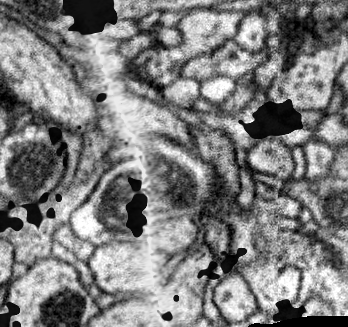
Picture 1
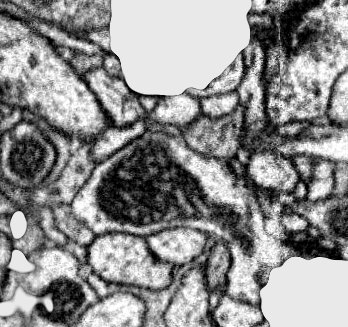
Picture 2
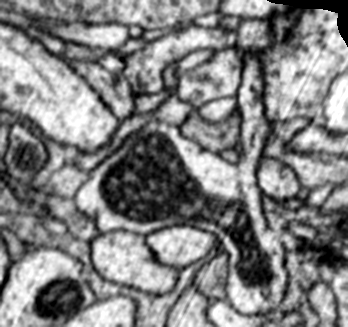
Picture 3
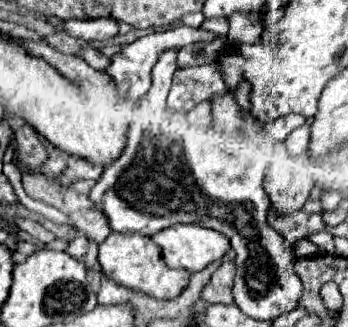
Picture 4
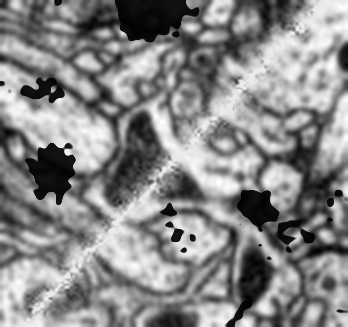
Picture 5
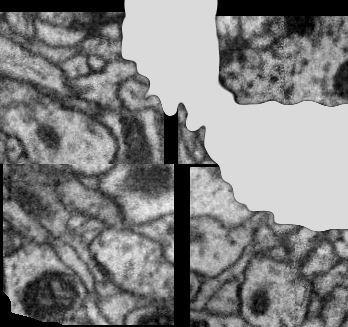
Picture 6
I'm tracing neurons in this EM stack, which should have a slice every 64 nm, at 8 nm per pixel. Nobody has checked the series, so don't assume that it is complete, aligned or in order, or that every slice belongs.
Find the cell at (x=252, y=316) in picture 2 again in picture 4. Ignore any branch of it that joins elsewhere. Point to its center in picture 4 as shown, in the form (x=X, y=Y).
(x=226, y=321)

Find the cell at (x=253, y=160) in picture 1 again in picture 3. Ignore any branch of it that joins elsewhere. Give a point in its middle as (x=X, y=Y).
(x=275, y=180)

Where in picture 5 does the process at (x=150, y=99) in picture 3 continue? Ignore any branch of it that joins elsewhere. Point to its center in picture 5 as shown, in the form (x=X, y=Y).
(x=112, y=111)

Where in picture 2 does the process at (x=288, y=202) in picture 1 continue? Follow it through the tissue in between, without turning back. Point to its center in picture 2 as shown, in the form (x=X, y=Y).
(x=294, y=223)

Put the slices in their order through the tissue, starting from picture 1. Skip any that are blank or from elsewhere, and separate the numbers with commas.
1, 2, 3, 4, 5, 6

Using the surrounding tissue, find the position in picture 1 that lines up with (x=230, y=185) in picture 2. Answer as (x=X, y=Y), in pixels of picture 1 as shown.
(x=228, y=176)

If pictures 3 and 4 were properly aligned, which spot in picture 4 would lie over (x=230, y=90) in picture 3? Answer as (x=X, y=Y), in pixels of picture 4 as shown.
(x=222, y=89)

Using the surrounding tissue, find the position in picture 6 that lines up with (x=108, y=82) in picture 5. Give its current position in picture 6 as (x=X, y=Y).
(x=102, y=86)

